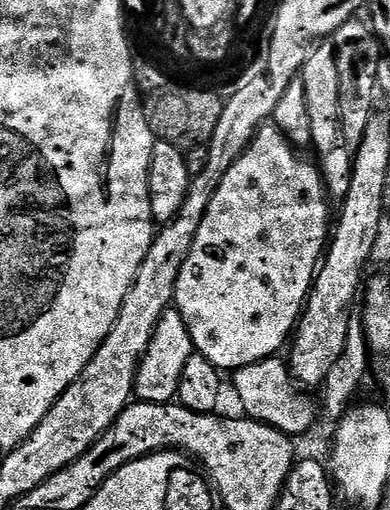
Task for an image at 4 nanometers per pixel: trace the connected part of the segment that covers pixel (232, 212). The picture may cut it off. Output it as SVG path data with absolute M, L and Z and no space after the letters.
M275 124L261 126L256 138L246 148L243 156L237 160L226 172L218 192L214 192L214 200L210 200L206 216L196 233L196 239L192 245L192 251L188 259L182 264L178 284L176 285L176 296L174 299L175 309L180 311L182 320L192 337L193 347L204 358L210 359L216 369L221 372L235 372L246 364L260 362L264 358L271 358L281 353L280 349L293 337L294 331L303 315L308 295L312 292L312 284L316 280L318 267L326 253L326 247L330 241L330 222L328 226L328 204L330 197L324 186L324 177L315 161L307 162L298 153L296 147L292 146L284 137L282 131Z

